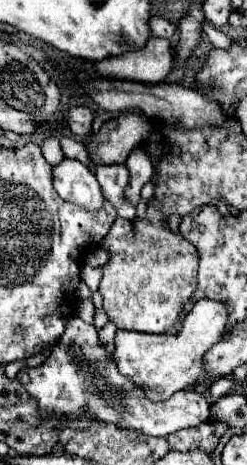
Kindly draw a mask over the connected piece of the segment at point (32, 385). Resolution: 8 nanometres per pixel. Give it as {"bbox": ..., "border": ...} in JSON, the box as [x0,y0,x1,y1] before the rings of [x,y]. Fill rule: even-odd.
{"bbox":[18,316,210,436],"border":[[[78,316],[68,318],[62,338],[40,366],[24,366],[18,372],[18,382],[22,382],[26,392],[38,402],[38,412],[44,420],[52,414],[56,414],[56,418],[74,420],[88,414],[98,422],[140,430],[148,436],[168,436],[184,428],[196,428],[210,418],[208,400],[194,390],[182,390],[166,402],[150,402],[142,388],[118,372],[116,360],[106,352],[104,344],[100,344],[96,328],[82,322]]]}

